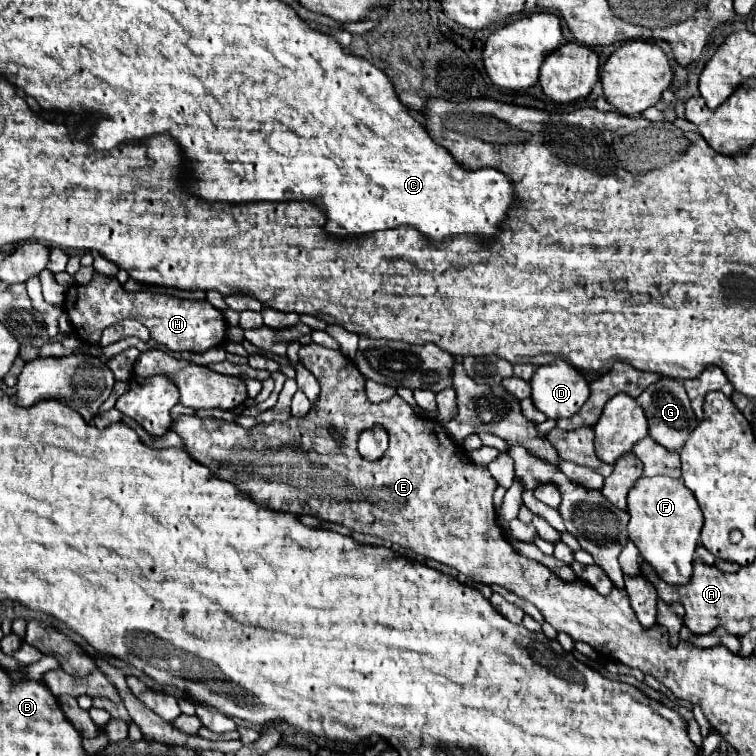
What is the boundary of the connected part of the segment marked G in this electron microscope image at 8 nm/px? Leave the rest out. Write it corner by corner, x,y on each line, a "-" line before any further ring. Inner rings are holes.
661,379
659,383
647,387
639,397
637,403
643,407
647,421
649,421
649,435
669,451
681,451
683,443
691,435
691,431
697,427
695,413
691,409
691,401
683,389
681,381
675,379

